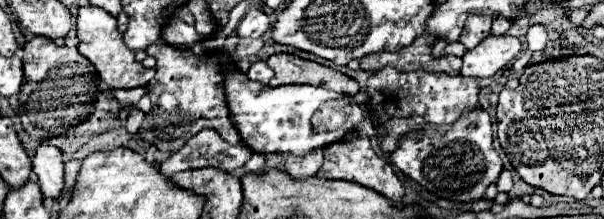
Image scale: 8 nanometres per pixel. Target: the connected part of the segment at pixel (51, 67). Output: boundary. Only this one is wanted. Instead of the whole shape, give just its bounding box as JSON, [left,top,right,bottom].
[22,37,82,85]

